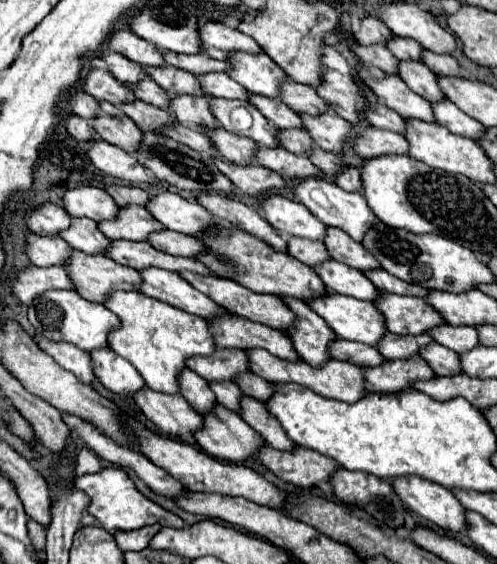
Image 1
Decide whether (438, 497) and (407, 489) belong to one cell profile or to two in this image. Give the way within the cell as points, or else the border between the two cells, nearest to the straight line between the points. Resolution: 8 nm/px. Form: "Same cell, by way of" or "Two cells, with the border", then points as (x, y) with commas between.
Same cell, by way of (436, 501)

